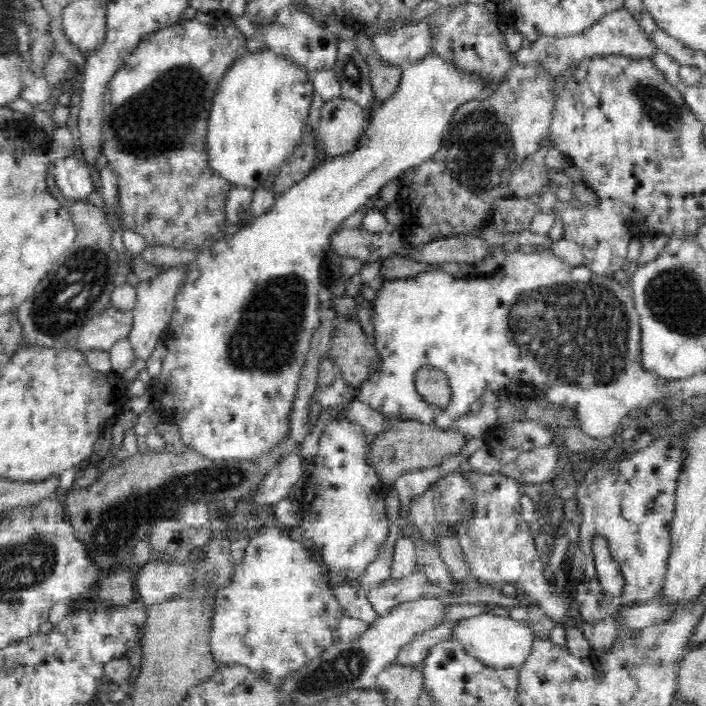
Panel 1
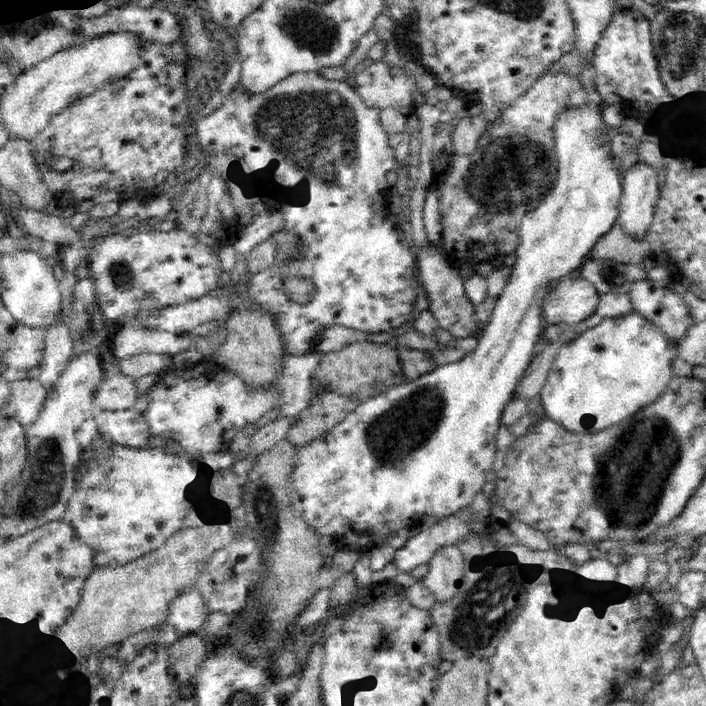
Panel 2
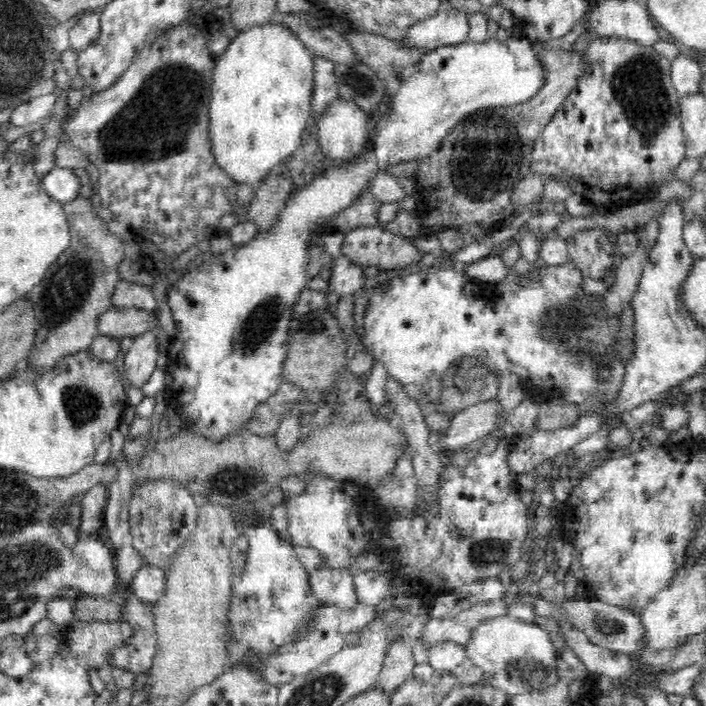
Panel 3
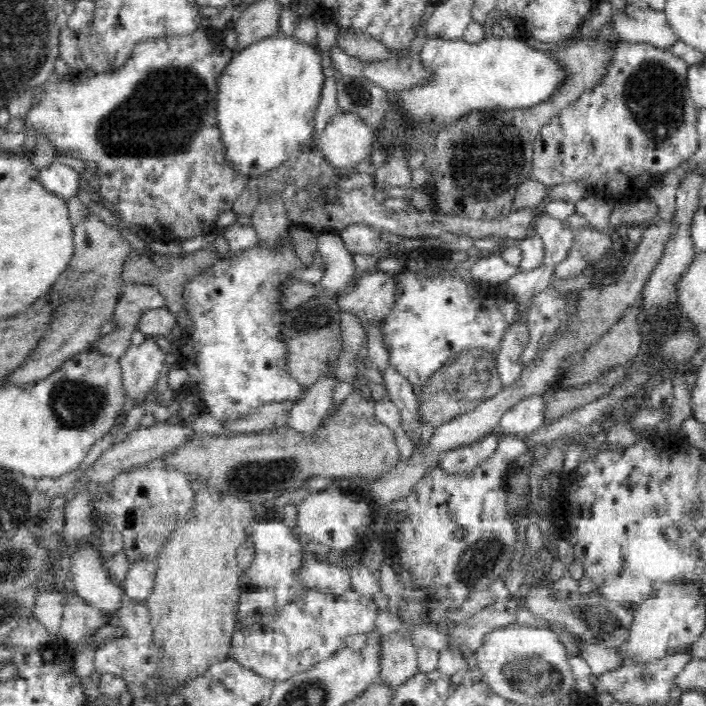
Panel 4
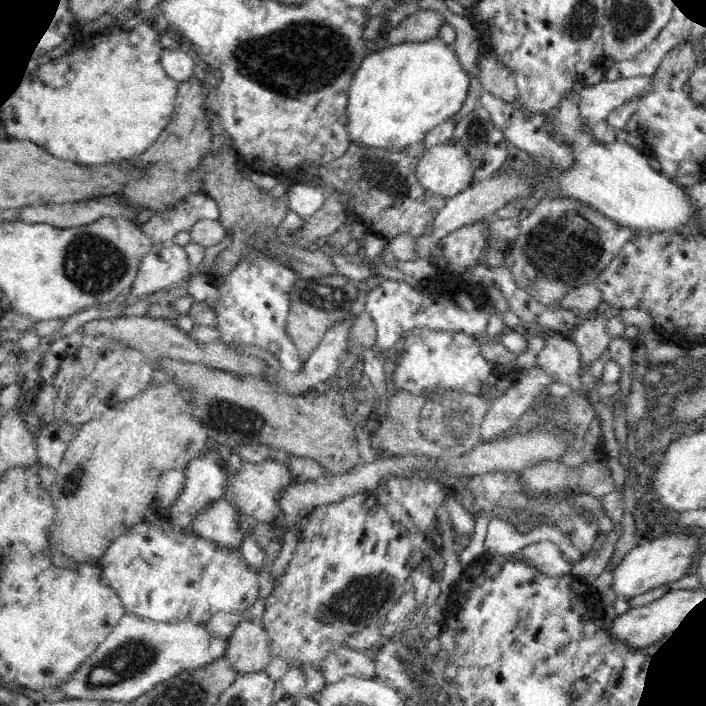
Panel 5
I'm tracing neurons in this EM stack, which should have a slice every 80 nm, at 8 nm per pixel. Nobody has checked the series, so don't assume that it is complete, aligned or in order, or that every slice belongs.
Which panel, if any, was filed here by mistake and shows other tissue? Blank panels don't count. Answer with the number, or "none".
none

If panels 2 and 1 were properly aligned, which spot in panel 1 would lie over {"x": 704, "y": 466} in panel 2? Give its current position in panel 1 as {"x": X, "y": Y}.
{"x": 146, "y": 47}

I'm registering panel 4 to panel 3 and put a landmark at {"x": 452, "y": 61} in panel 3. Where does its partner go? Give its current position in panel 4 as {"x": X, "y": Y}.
{"x": 445, "y": 59}

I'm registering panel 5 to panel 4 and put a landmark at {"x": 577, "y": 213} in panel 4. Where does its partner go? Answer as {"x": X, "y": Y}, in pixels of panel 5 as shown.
{"x": 624, "y": 339}

